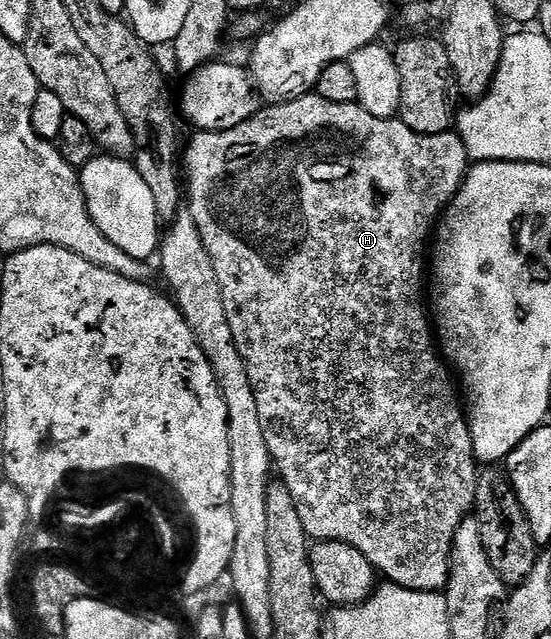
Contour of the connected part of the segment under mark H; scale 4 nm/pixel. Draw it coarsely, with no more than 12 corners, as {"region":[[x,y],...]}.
{"region":[[316,92],[184,150],[307,539],[445,591],[454,132]]}

